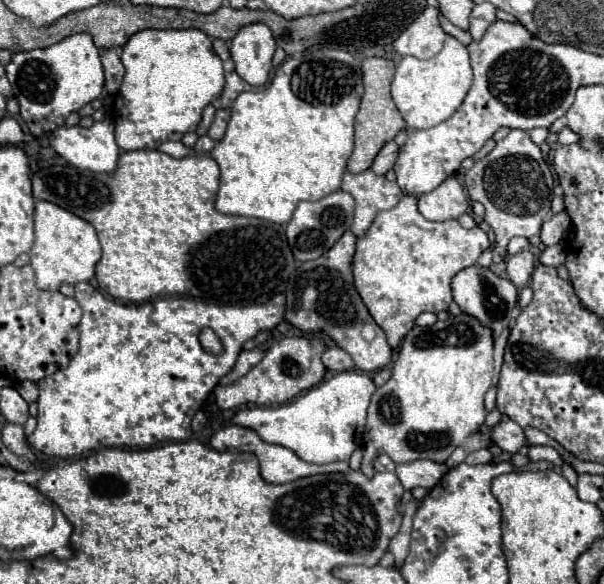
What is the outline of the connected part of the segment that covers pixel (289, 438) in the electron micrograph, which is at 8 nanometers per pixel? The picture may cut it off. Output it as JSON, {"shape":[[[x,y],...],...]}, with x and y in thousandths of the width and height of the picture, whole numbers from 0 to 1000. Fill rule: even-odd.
{"shape":[[[575,634],[548,644],[528,661],[502,671],[482,692],[449,699],[396,702],[382,726],[422,736],[439,757],[462,760],[485,771],[498,788],[515,795],[545,795],[578,788],[581,774],[598,764],[604,740],[604,709],[621,661],[604,637]]]}

